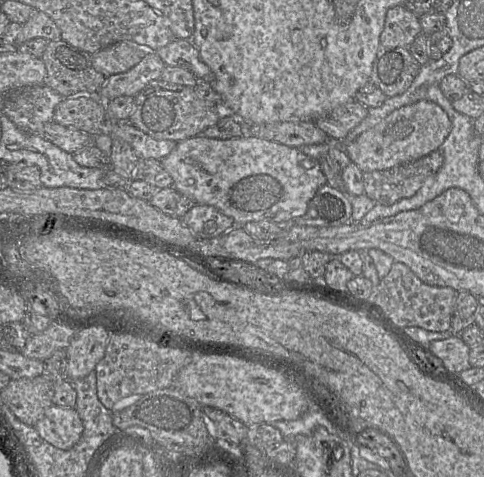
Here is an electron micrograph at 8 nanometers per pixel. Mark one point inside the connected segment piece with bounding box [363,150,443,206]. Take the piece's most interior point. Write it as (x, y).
(386, 187)

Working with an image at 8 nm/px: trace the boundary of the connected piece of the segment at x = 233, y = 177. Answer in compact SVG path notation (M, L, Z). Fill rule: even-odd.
M251 135L227 140L195 136L178 142L173 151L160 162L173 179L173 187L181 195L187 196L196 204L214 206L233 218L236 226L260 220L281 225L293 224L306 213L317 190L326 184L326 177L317 159L304 154L299 148Z

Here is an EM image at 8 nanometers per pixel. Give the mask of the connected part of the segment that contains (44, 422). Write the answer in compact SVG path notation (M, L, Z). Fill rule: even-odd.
M53 404L35 428L45 441L61 450L68 450L79 441L83 422L75 408Z

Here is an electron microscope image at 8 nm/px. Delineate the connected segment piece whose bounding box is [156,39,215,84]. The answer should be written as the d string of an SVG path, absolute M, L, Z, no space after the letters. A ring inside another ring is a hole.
M176 39L156 51L166 67L183 68L199 81L214 83L211 69L200 59L199 51L191 40Z

